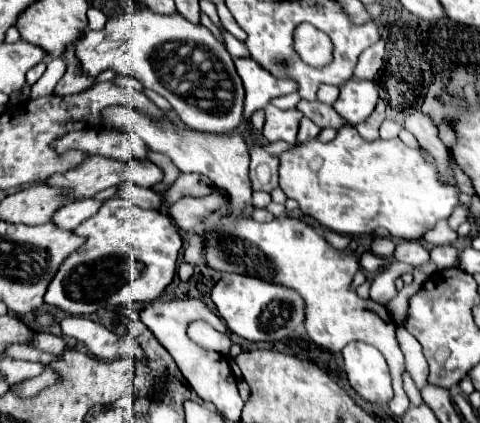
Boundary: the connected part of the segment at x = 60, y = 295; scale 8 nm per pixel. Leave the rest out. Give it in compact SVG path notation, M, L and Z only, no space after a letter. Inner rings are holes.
M110 197L108 201L102 203L96 215L86 219L86 223L80 223L76 229L72 229L72 233L84 237L86 241L78 251L74 251L64 259L62 267L50 281L50 287L46 289L44 303L54 305L66 313L84 315L84 313L94 313L108 305L124 305L132 301L150 303L158 299L162 291L172 283L182 239L172 221L160 211L142 209L122 197Z

